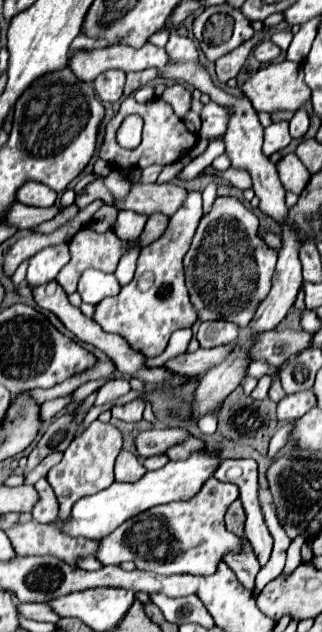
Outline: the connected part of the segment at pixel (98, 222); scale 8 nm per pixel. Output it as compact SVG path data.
M103 205L85 227L92 227L92 229L99 233L106 232L108 227L114 227L117 215L118 209L116 209L116 207L112 207L112 205Z

